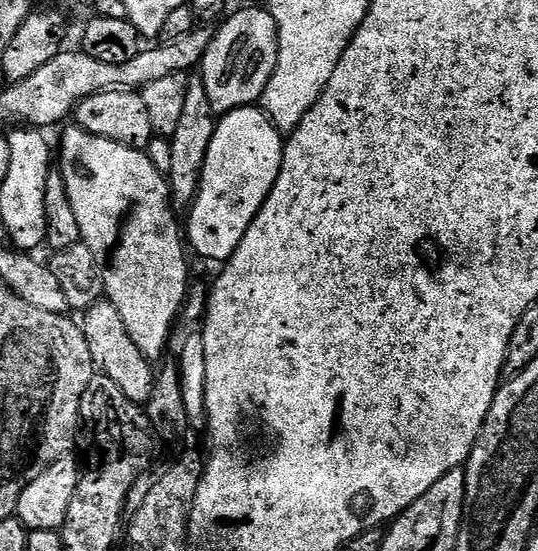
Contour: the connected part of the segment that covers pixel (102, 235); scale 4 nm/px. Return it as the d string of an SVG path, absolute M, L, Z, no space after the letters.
M74 123L68 124L63 131L59 145L57 141L57 161L63 164L61 172L69 191L69 203L73 203L77 224L81 227L81 242L89 247L89 251L93 251L93 259L97 259L101 267L106 300L117 307L125 329L129 335L133 335L133 341L141 353L153 363L158 362L158 357L168 352L173 336L171 328L175 325L175 317L177 321L180 316L189 288L188 250L180 222L179 225L175 222L177 213L173 208L171 186L144 150L101 139L101 135L93 135Z

